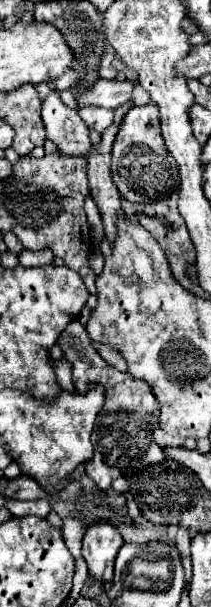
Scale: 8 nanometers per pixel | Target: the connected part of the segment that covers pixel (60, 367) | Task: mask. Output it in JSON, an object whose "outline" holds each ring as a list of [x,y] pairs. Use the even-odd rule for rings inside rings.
{"outline":[[[67,360],[55,362],[55,374],[57,374],[57,382],[61,384],[63,390],[75,392],[75,386],[73,386],[73,380],[71,380],[71,364]]]}

